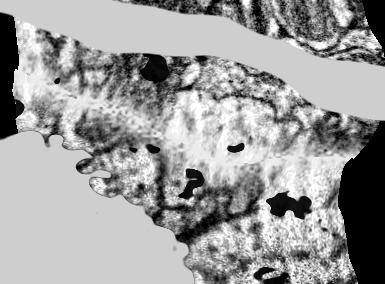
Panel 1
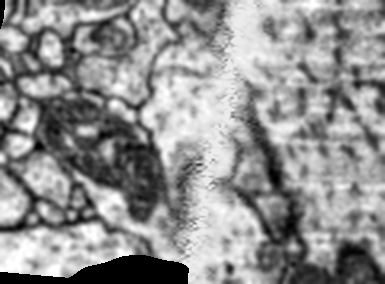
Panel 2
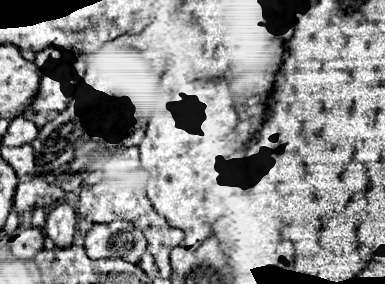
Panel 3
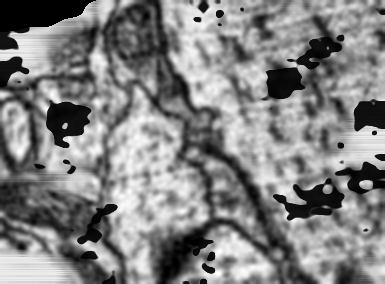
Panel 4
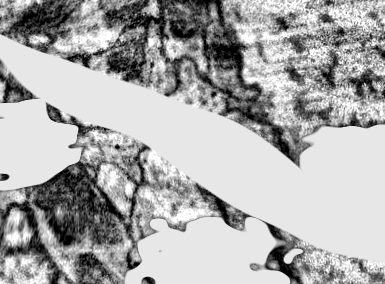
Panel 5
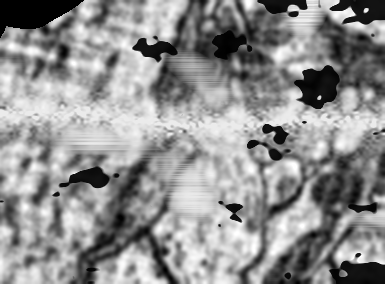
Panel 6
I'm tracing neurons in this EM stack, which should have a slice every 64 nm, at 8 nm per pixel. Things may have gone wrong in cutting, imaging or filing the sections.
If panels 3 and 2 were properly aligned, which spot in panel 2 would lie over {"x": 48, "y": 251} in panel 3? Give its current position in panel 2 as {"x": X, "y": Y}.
{"x": 36, "y": 33}

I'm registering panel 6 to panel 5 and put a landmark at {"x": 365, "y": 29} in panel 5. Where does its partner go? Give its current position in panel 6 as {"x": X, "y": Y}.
{"x": 32, "y": 48}

